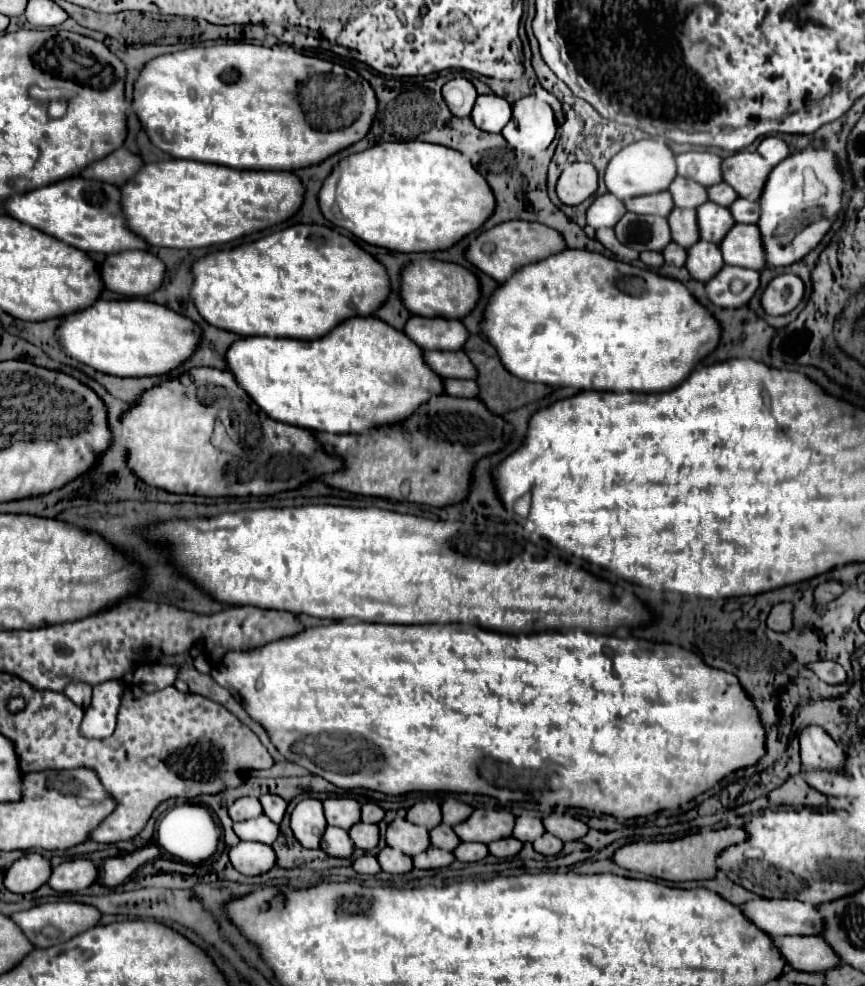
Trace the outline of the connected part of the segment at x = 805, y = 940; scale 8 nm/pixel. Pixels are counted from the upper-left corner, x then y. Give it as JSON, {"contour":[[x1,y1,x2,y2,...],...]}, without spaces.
{"contour":[[778,936,776,948,786,958,786,970,832,970,842,966,842,960,834,956,834,950,822,940,822,936]]}

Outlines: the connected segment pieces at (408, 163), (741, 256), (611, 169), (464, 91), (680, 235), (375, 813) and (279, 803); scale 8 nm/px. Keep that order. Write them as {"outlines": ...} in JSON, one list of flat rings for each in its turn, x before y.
{"outlines":[[[386,142,344,158,318,194,322,214,356,238,394,252,448,250,494,214,494,194,462,152,428,142]],[[736,224,720,242,726,264,762,270,766,266,766,252,756,224]],[[644,138,638,140,624,150,620,150,606,168,606,188,610,194,618,198,634,198,642,194,654,194,660,190,668,190,672,180,676,178,676,154,668,148,662,138]],[[458,76,442,86,442,96,454,116,470,116,478,94,470,80]],[[674,208,668,216,670,228,672,228,672,240,684,248,690,248,698,242,698,218,694,216,694,210]],[[368,802,362,806,362,822,378,824,382,818,384,818,384,810,380,806,376,806,374,802]],[[266,794,266,796,262,796,260,802,262,802,262,808,264,808,264,814,266,814,272,822,280,824,282,818,284,818,284,812,286,812,288,802,282,800,280,796,274,796,274,794]]]}

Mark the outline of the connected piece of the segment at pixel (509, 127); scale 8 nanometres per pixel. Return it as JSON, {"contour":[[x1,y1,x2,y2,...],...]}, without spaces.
{"contour":[[524,96,512,104,512,118,502,128,502,136,514,150,536,156,550,146,556,128,558,124,550,104,536,96]]}

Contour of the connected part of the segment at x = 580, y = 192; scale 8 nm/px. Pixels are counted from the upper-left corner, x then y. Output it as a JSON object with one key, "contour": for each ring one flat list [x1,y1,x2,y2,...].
{"contour":[[574,162,570,164,558,184,556,184,556,192,558,192,558,198,564,202,564,204,570,204,570,206,576,206,580,202,584,202,586,198,590,198,598,188,598,172,592,164,580,164,580,162]]}

